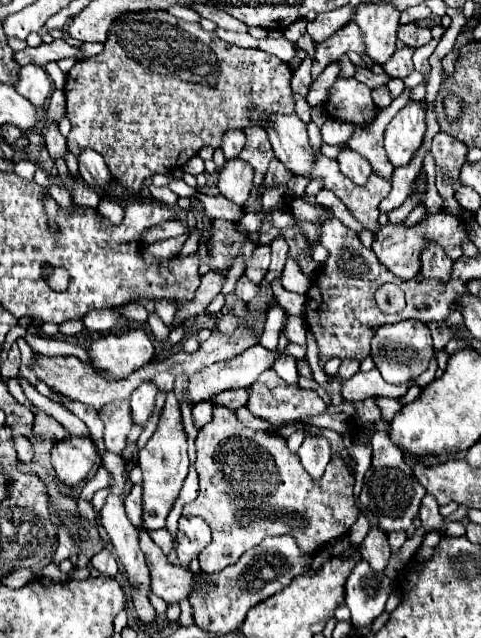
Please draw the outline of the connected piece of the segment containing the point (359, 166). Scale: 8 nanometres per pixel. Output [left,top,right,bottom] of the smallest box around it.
[337,145,371,185]

